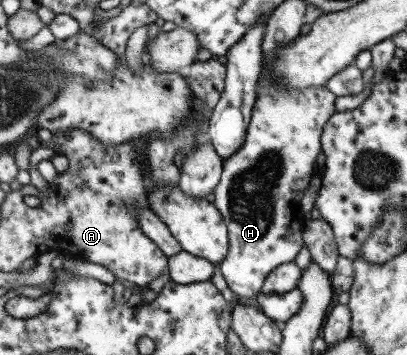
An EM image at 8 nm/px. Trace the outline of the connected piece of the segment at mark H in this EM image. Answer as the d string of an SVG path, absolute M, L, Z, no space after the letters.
M259 84L256 89L258 90L256 91L256 98L250 111L250 120L243 143L241 144L241 147L237 148L237 151L234 151L229 157L224 159L219 181L212 191L212 205L221 215L225 230L227 230L227 246L229 246L227 247L227 255L225 255L225 259L219 262L219 272L221 273L221 277L223 277L223 281L225 281L227 288L235 295L235 298L243 297L243 299L251 299L251 297L255 297L257 293L260 292L265 277L267 277L275 267L279 267L285 262L294 260L295 257L297 257L297 253L299 253L299 249L303 246L301 235L305 222L299 214L299 199L301 199L303 191L305 191L305 187L307 187L309 179L311 179L311 175L317 173L315 159L317 159L319 152L322 152L320 144L320 135L323 131L322 127L329 119L329 116L336 112L333 107L333 100L336 97L325 86L306 87L305 89L298 90L295 88L284 88L279 84Z

